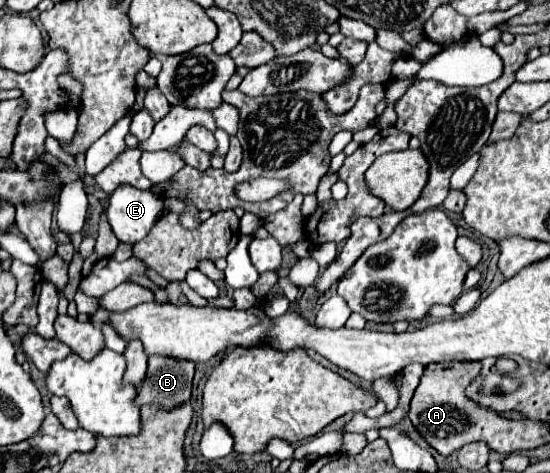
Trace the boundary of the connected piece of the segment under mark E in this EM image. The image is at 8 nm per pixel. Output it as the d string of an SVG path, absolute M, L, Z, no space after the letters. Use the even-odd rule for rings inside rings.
M120 186L116 194L110 194L108 220L120 242L136 244L146 238L154 222L160 218L164 200L150 190L134 190L132 186Z

